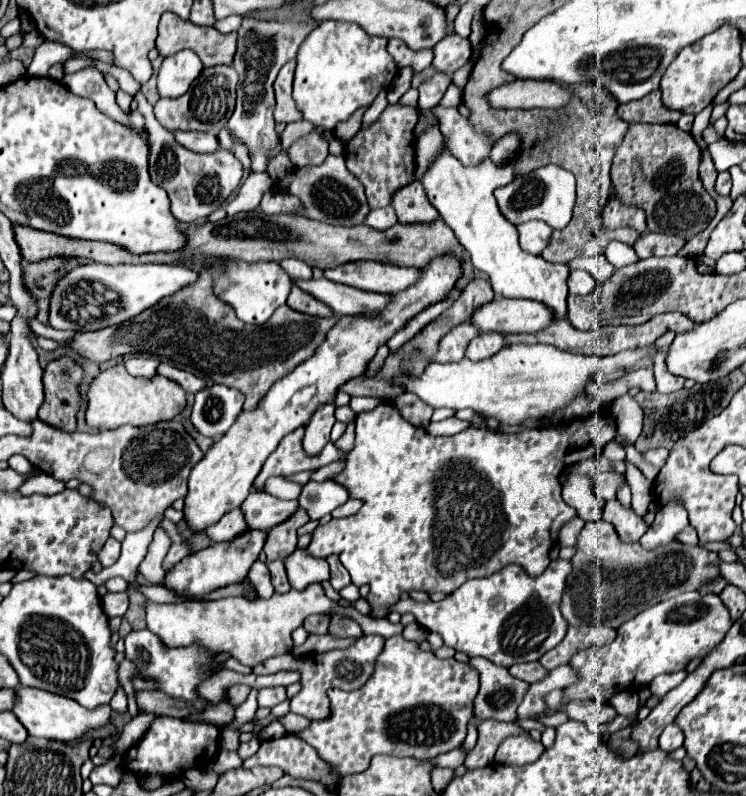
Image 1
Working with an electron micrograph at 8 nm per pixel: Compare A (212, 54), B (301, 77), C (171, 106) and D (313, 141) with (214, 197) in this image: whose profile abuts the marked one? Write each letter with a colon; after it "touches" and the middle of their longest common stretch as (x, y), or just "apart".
A: apart
B: apart
C: touches (158, 121)
D: apart

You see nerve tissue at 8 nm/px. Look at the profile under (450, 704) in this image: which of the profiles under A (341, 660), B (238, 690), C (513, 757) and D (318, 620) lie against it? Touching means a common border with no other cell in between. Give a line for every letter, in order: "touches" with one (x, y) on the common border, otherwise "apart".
A: touches (350, 690)
B: apart
C: apart
D: apart

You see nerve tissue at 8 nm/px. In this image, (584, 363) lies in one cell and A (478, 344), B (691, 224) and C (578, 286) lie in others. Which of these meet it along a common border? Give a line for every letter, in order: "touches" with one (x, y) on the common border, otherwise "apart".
A: touches (484, 358)
B: apart
C: apart

